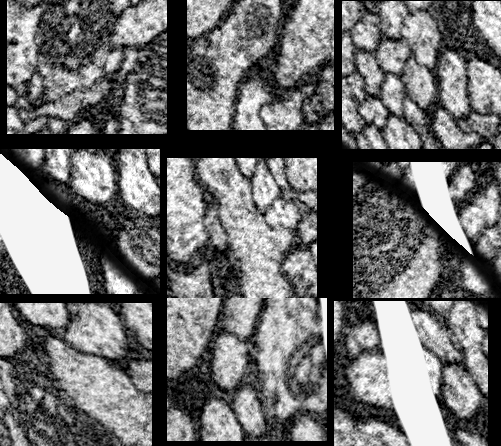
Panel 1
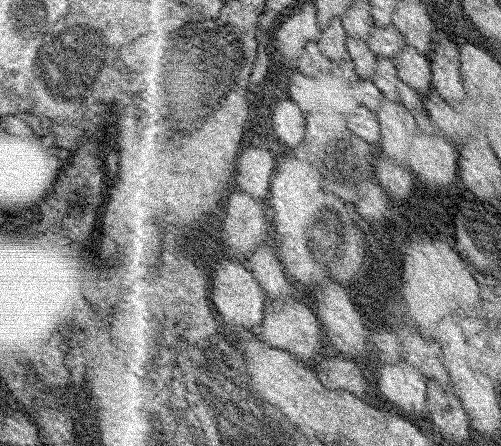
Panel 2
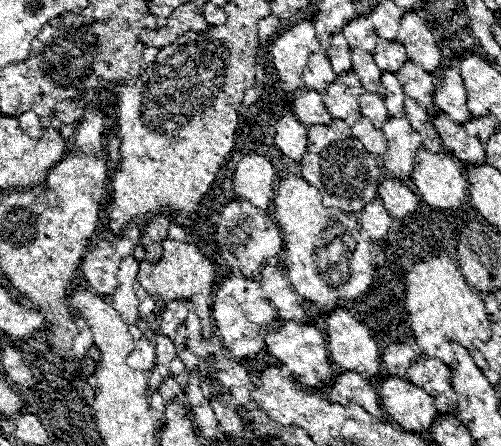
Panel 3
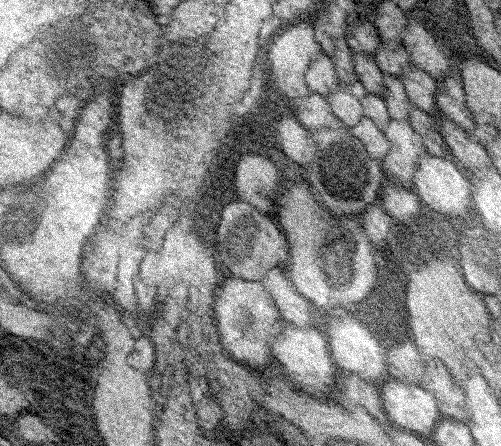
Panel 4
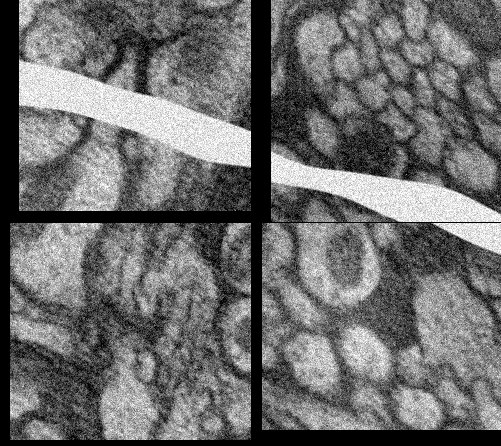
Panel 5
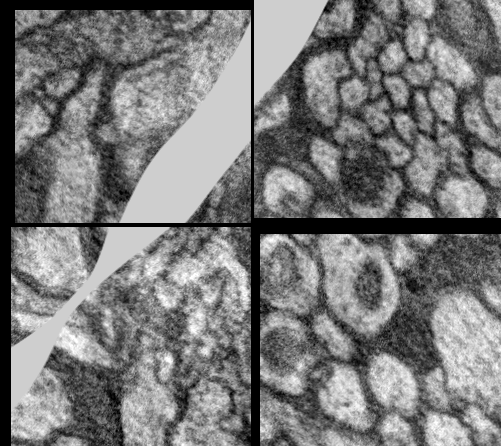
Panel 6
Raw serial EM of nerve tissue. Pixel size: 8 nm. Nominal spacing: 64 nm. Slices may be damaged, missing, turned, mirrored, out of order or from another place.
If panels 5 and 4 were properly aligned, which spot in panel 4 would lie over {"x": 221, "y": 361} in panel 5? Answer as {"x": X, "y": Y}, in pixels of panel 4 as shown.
{"x": 219, "y": 347}

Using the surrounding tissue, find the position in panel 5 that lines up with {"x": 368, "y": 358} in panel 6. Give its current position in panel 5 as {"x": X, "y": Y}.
{"x": 343, "y": 331}

